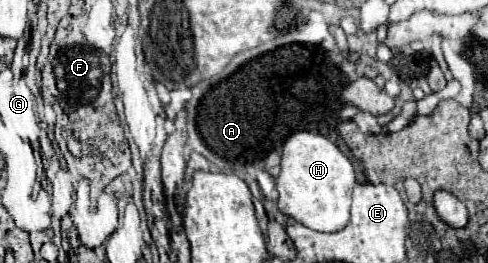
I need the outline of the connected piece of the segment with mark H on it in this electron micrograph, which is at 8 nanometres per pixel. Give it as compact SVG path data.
M309 130L291 134L285 140L285 144L275 146L275 148L281 151L281 172L275 180L275 186L279 192L279 210L317 232L337 232L345 228L349 222L351 192L355 186L355 170L353 170L351 160L331 140L327 140L319 132L309 132Z

